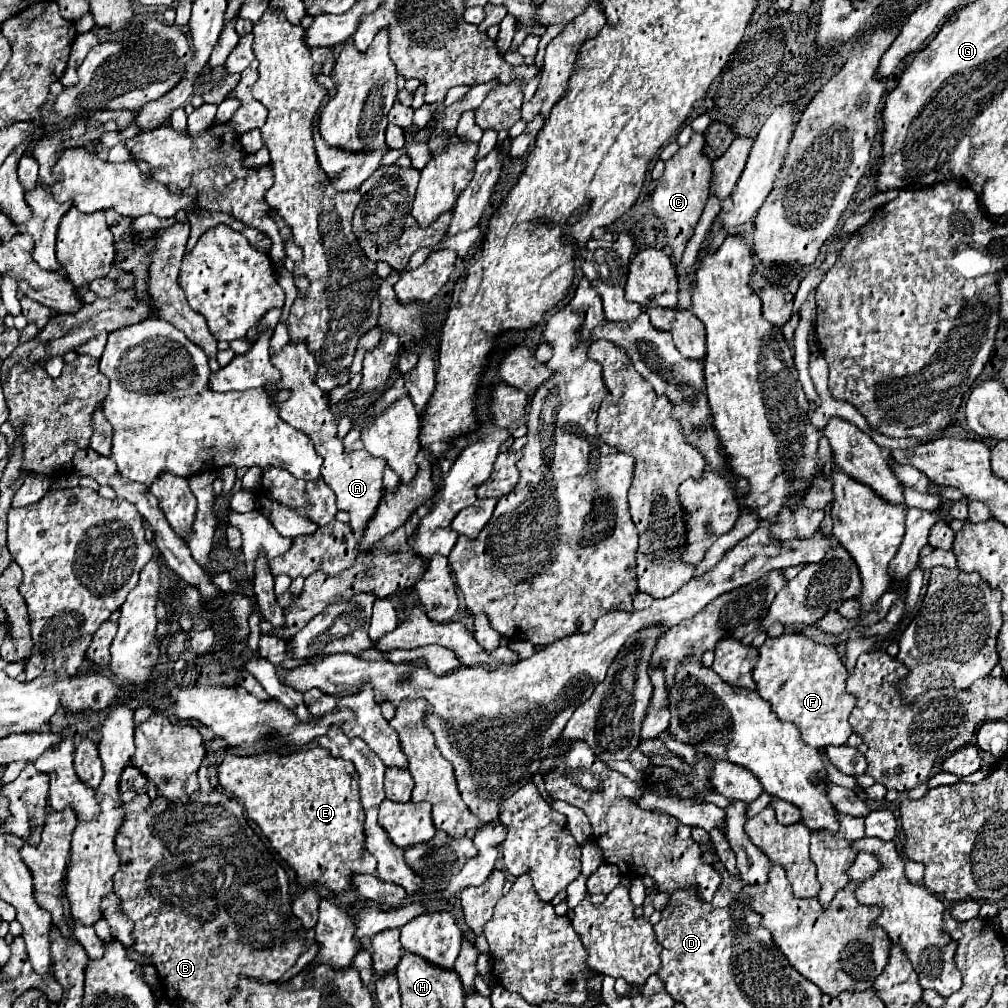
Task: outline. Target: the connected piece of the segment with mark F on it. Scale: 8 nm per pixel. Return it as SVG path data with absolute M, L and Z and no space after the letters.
M801 634L767 638L759 648L753 680L759 696L771 702L777 718L793 722L803 732L803 740L813 748L841 746L849 738L851 726L847 718L855 706L855 698L845 690L847 672L835 648L817 644Z

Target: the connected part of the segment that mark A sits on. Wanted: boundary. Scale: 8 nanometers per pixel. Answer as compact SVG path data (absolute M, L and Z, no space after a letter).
M289 342L283 346L277 354L271 354L271 360L275 368L281 372L281 382L269 390L269 396L273 398L281 388L291 388L291 398L283 404L281 408L281 418L291 424L293 428L307 432L307 436L313 440L317 454L323 458L321 466L321 476L329 484L329 488L337 496L337 508L347 510L351 514L351 528L357 540L361 542L361 536L365 534L365 524L373 518L373 512L377 510L377 504L381 502L381 496L385 494L383 488L383 470L385 470L385 460L369 456L365 450L357 452L345 452L343 440L337 436L337 418L333 414L333 406L329 402L329 394L325 394L317 384L315 384L315 374L317 374L317 362L313 360L313 354L307 352L305 344L295 344Z

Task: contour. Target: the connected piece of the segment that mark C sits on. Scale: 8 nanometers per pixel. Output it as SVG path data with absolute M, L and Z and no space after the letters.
M695 132L691 136L689 144L679 148L679 152L665 162L665 172L663 172L661 180L657 182L657 188L651 196L653 212L665 224L667 248L675 262L681 260L685 246L687 246L689 238L693 236L693 228L695 228L697 220L701 218L705 200L709 196L709 184L711 184L711 176L713 176L713 170L711 170L713 160L705 160L705 156L701 156L701 144L705 144L705 138L703 138L703 134Z

